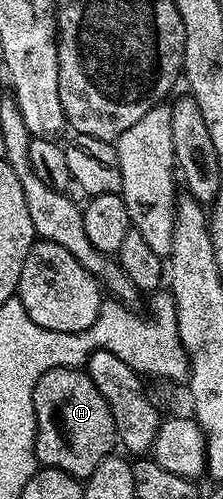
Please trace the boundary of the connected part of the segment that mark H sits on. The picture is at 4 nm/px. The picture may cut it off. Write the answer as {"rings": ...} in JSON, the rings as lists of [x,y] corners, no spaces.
{"rings":[[[81,368],[53,369],[40,379],[34,388],[34,410],[36,411],[36,439],[34,454],[38,457],[39,466],[47,469],[59,469],[68,475],[85,479],[96,471],[103,457],[111,456],[113,445],[116,445],[114,420],[108,403],[104,403],[104,395],[96,391],[96,383]]]}

